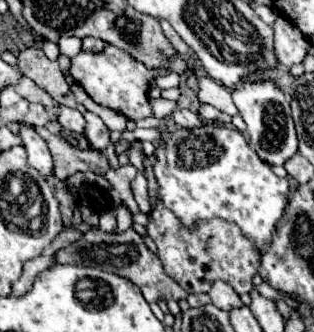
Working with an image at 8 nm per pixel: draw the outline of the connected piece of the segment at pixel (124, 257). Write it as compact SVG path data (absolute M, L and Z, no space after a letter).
M85 201L81 205L81 213L83 215L91 215L91 223L95 225L95 229L87 231L83 235L83 239L79 239L77 243L61 249L55 257L55 263L73 263L73 265L85 265L85 267L95 267L95 269L101 269L101 271L107 271L107 273L115 273L119 277L125 277L129 279L133 285L137 285L143 293L143 297L149 301L149 303L157 303L157 301L169 301L169 299L185 299L187 293L171 279L165 275L163 267L161 267L161 261L155 253L151 253L147 249L147 245L143 243L141 235L133 229L125 231L125 233L105 233L97 227L97 221L99 221L99 215L95 213L95 207L91 201Z

